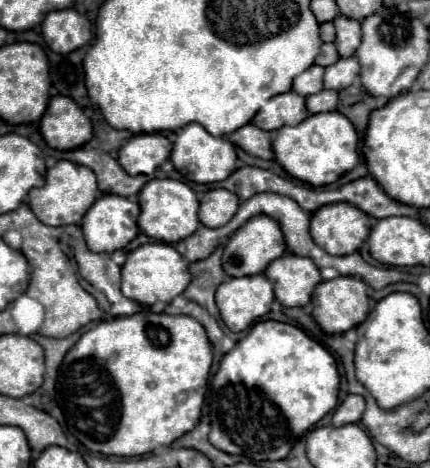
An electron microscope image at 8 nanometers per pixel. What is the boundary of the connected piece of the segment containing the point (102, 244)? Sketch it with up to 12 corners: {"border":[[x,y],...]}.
{"border":[[103,194],[83,218],[91,252],[137,234],[139,206]]}

